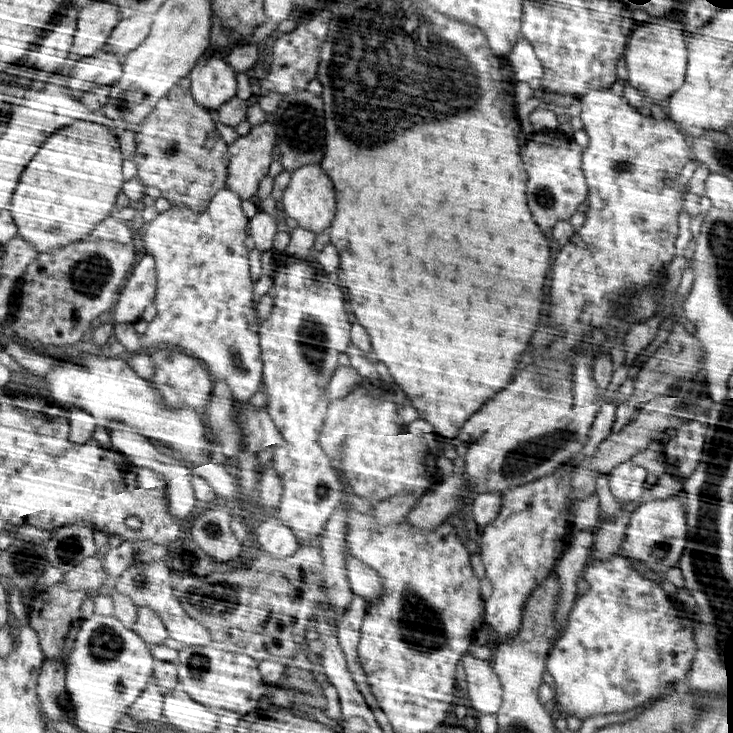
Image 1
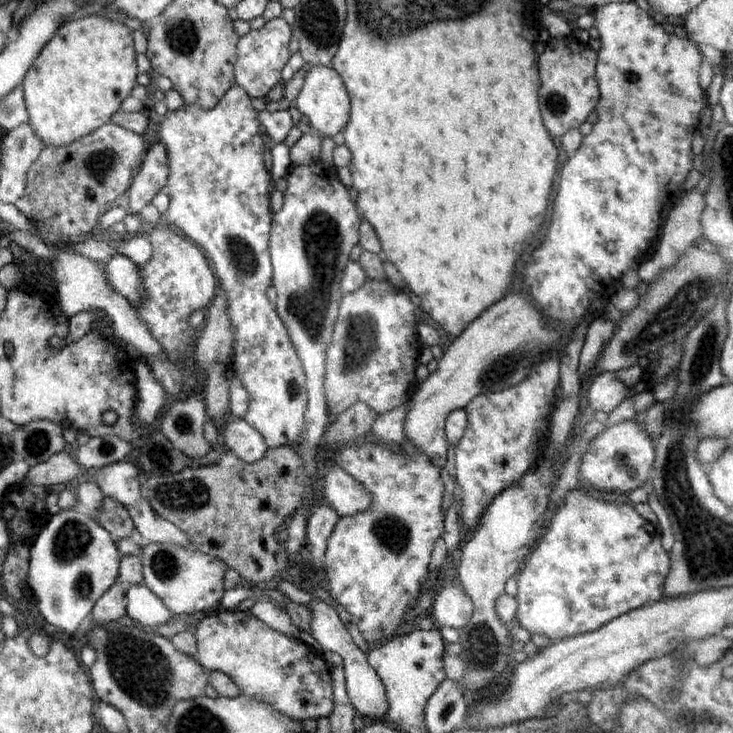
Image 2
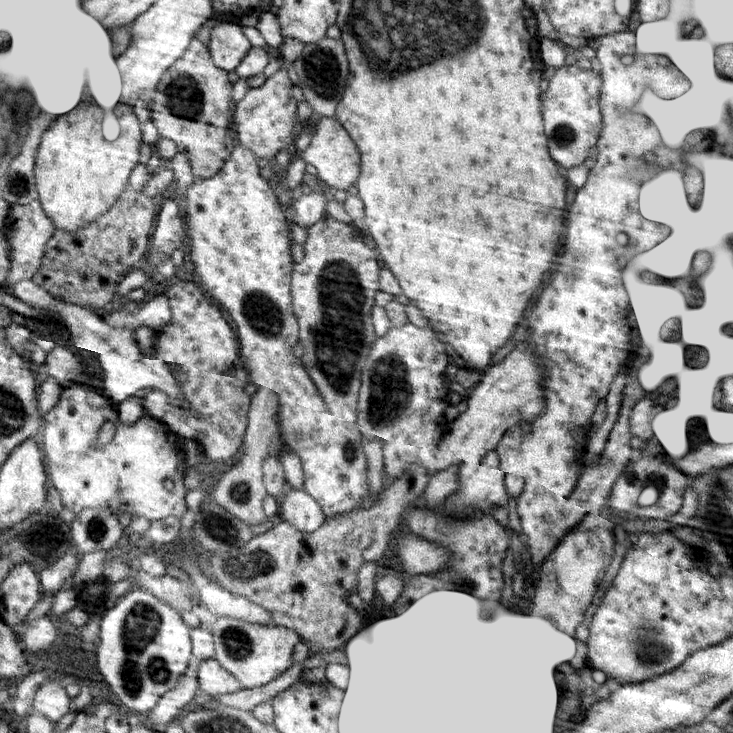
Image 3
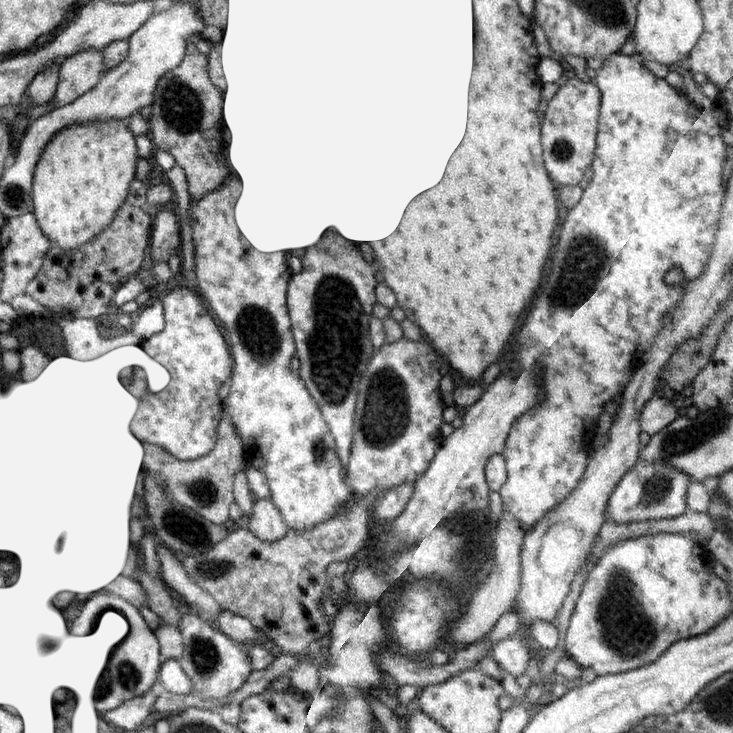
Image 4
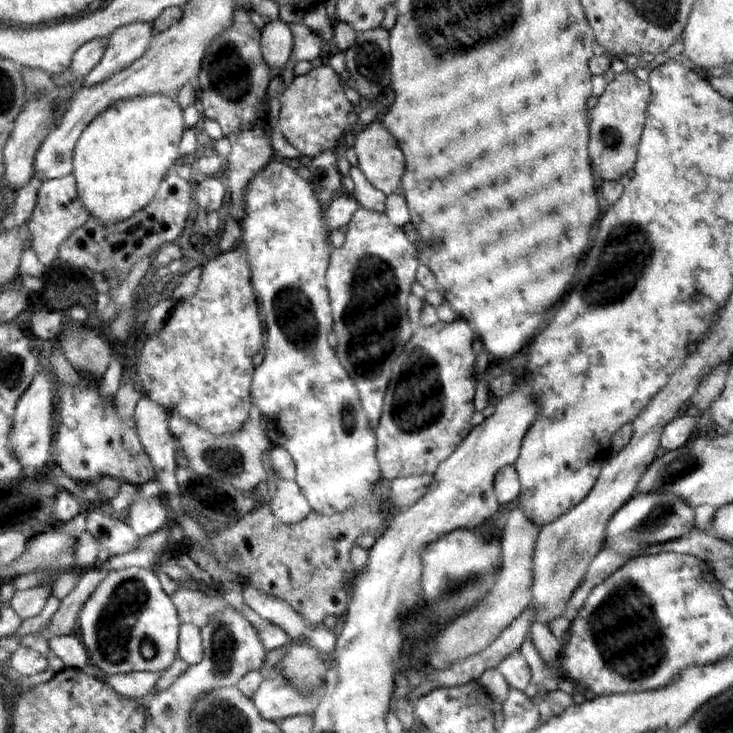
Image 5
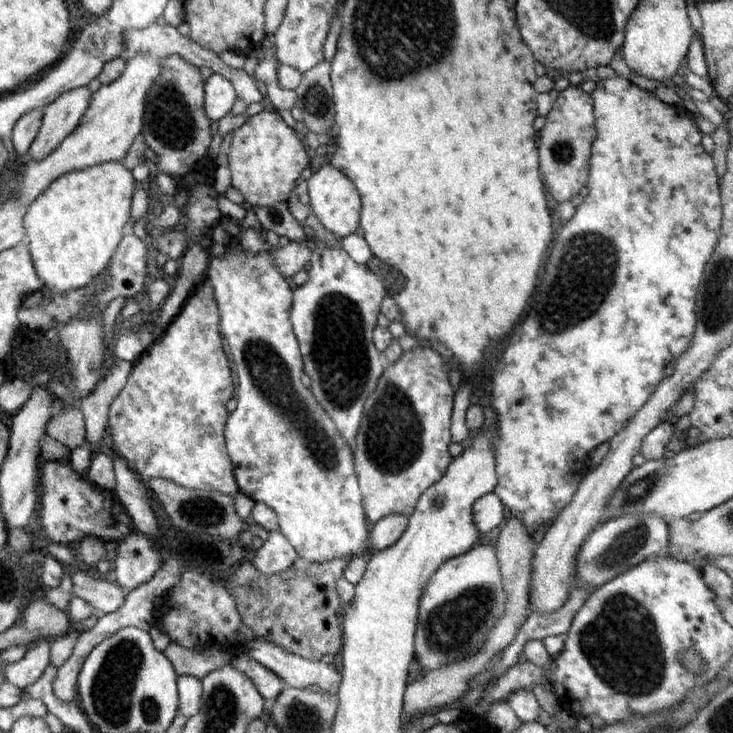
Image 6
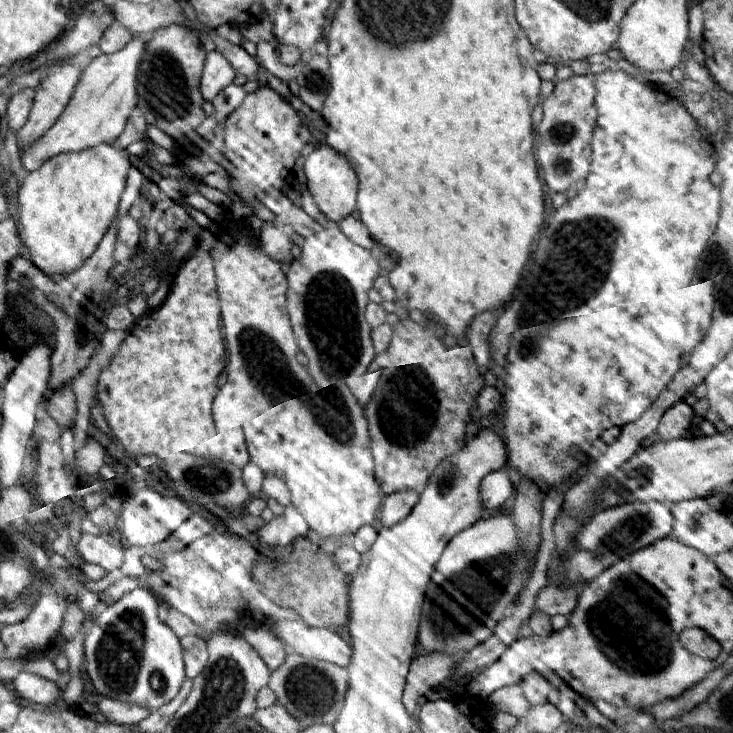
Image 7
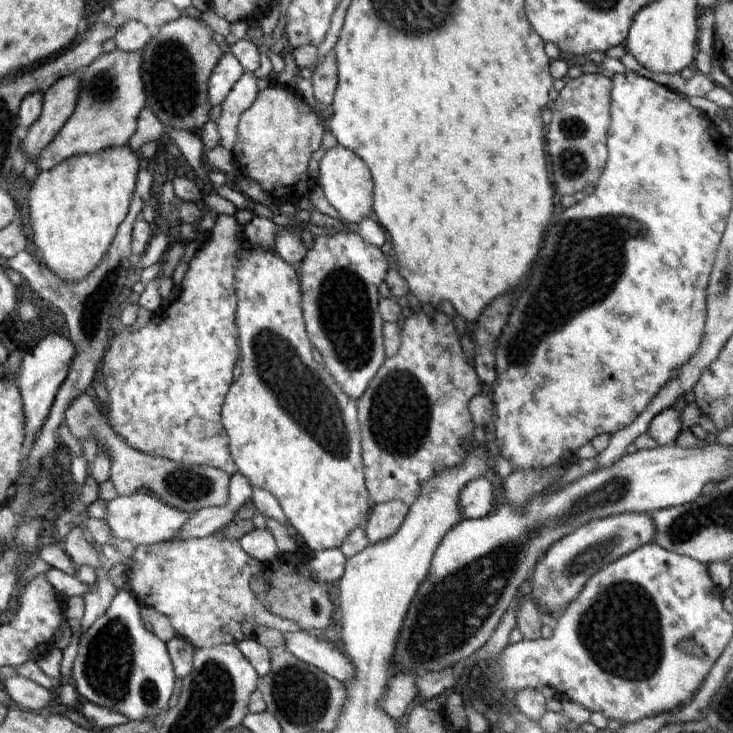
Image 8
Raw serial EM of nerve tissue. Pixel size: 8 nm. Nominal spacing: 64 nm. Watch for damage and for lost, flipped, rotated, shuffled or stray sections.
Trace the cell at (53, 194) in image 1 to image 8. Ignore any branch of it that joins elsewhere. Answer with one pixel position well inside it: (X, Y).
(75, 210)

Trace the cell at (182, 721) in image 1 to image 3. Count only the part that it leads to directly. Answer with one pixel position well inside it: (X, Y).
(211, 677)

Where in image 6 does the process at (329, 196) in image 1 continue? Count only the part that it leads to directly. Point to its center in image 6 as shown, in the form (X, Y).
(334, 198)

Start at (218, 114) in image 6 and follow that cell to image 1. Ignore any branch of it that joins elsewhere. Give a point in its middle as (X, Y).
(212, 83)

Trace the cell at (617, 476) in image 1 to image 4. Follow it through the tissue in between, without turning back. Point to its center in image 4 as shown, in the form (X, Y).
(658, 413)

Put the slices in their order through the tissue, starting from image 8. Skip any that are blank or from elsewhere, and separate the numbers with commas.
8, 7, 6, 5, 4, 3, 2, 1

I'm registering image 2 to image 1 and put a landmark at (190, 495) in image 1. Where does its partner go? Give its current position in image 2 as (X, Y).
(164, 392)

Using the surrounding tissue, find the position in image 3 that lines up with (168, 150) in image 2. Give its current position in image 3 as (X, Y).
(180, 214)

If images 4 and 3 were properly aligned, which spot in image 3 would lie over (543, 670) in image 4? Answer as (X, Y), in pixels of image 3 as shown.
(563, 685)

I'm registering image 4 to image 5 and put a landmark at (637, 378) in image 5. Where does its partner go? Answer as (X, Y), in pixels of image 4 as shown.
(618, 362)

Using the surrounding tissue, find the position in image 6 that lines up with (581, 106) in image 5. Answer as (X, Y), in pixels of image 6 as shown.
(529, 125)

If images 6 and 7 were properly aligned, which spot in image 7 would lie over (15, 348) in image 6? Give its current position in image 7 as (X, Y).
(7, 316)

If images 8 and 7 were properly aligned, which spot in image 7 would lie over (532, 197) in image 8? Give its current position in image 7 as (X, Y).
(520, 201)

